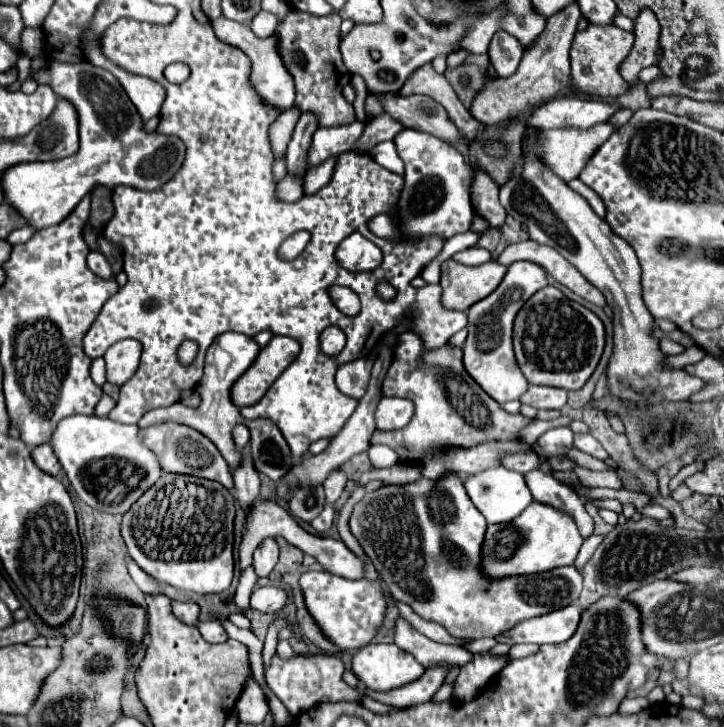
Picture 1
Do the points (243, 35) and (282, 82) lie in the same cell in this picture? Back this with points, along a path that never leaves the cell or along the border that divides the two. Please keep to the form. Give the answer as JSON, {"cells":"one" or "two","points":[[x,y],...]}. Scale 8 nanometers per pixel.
{"cells":"one","points":[[263,57]]}

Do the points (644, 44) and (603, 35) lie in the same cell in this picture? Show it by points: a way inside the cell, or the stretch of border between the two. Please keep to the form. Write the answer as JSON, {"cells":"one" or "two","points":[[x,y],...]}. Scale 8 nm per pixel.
{"cells":"two","points":[[630,86],[630,84],[621,76],[619,68],[621,62],[623,62],[623,60],[629,55],[629,52],[633,47],[633,31]]}

